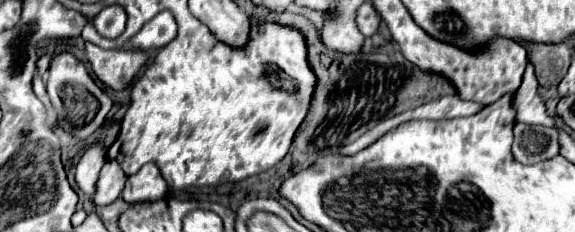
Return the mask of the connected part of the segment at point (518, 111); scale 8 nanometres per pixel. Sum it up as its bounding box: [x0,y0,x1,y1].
[513,63,555,125]

